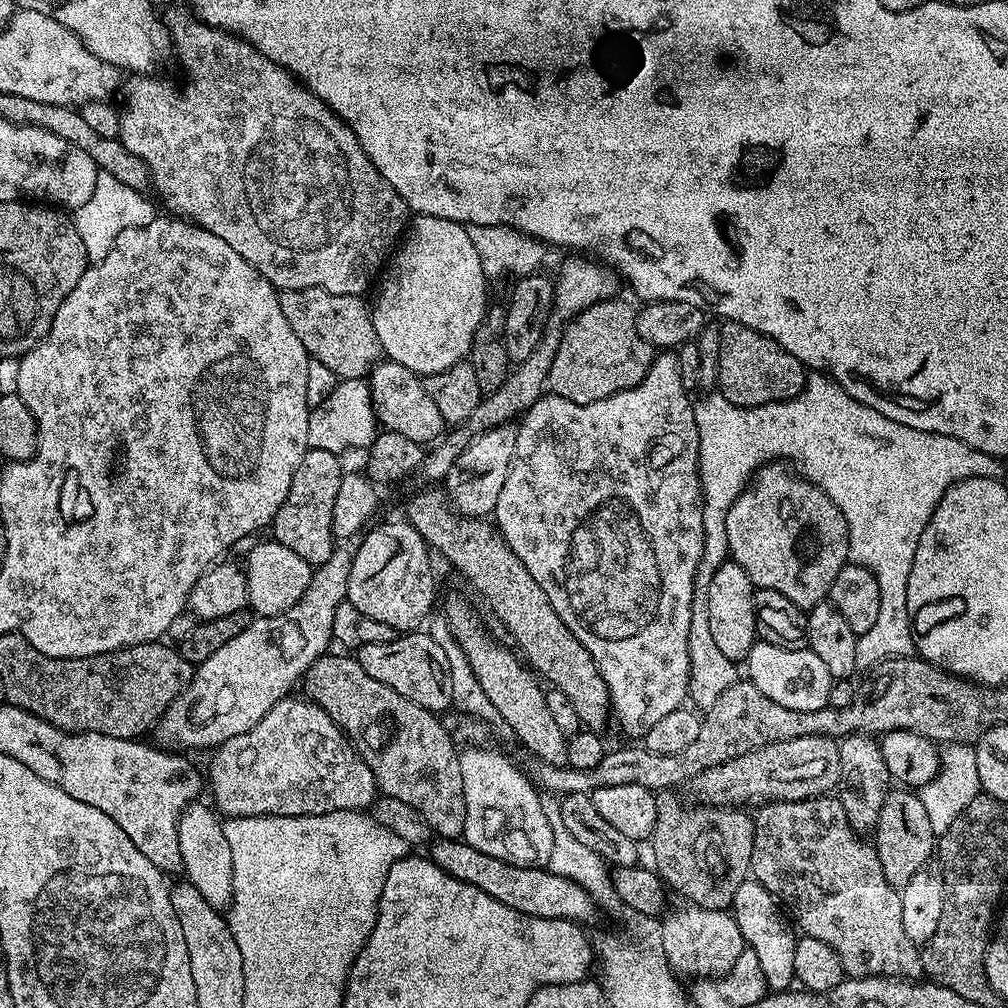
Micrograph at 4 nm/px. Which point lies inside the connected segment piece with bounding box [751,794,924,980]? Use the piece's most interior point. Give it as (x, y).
(804, 852)

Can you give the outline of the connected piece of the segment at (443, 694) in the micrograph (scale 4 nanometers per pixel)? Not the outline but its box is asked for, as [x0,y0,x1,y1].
[354,631,453,714]

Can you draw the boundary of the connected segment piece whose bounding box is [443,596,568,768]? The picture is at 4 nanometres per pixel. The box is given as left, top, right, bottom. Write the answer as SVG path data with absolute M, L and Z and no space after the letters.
M452 596L444 604L443 615L446 617L448 631L456 640L456 645L464 651L464 657L468 660L470 670L474 674L474 678L478 678L478 682L482 686L482 690L486 694L486 698L490 698L490 702L496 708L497 717L516 735L516 740L541 764L549 764L555 768L563 768L568 763L568 737L562 734L562 729L556 724L555 719L550 715L550 706L546 706L546 692L542 687L541 681L537 679L527 663L511 647L500 648L500 644L480 625L480 620L476 617L475 612L468 606L464 600Z

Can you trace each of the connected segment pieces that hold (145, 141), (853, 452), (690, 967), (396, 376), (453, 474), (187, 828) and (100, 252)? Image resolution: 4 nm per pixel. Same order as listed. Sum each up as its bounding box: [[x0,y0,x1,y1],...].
[[120,12,410,294],[695,374,1001,670],[658,902,746,978],[366,359,446,446],[446,422,517,518],[178,802,234,910],[74,171,157,262]]

